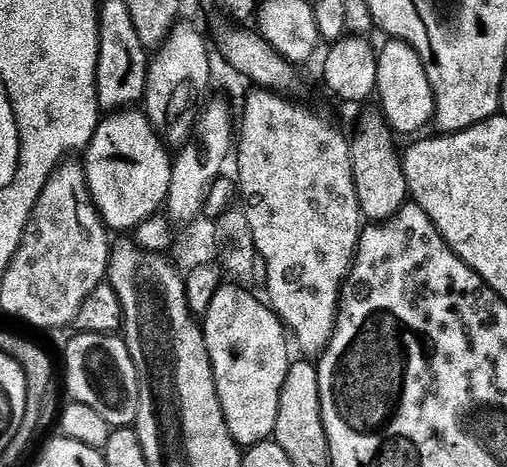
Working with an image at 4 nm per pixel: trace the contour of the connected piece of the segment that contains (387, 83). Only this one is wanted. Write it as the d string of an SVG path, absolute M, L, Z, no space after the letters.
M388 40L384 49L378 50L379 66L375 93L379 97L379 105L383 108L382 120L392 125L399 133L415 133L428 124L432 124L435 116L435 96L431 84L423 71L423 65L403 41Z

